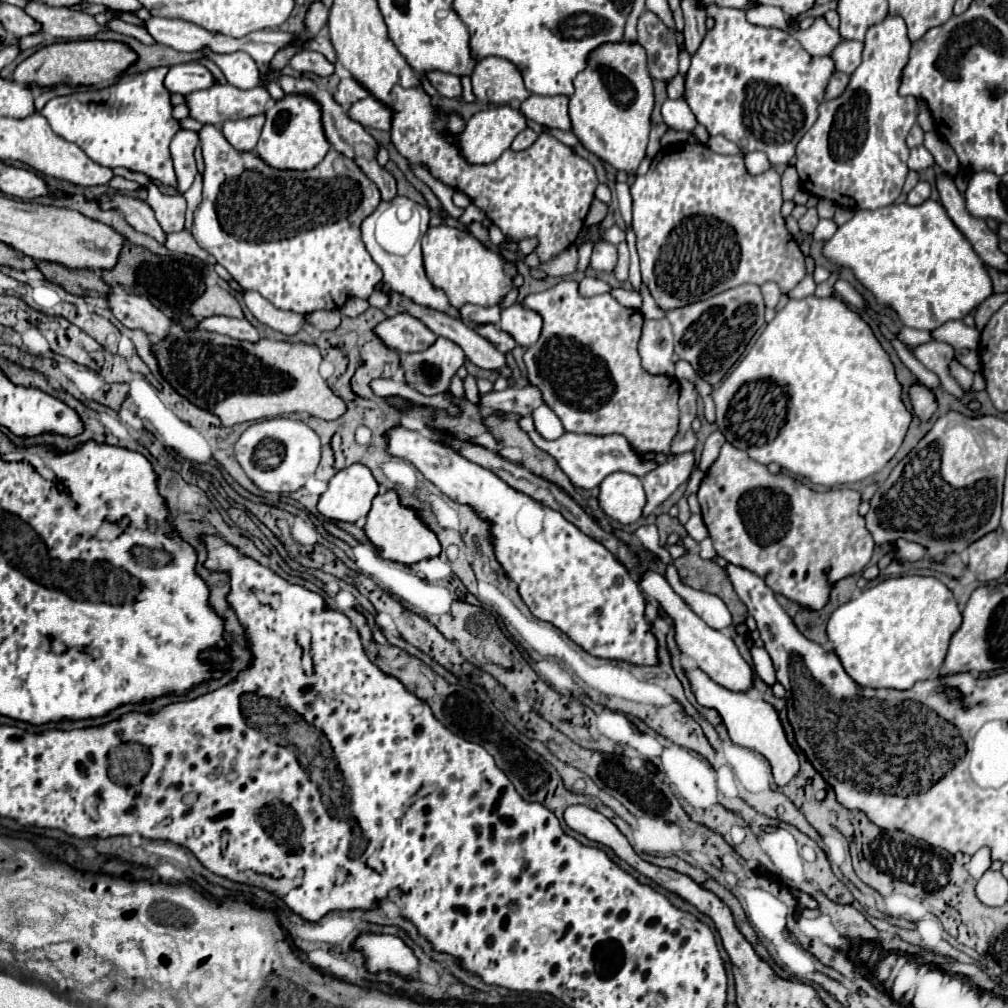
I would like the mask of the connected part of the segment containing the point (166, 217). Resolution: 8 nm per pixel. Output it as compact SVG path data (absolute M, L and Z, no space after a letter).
M115 167L113 169L115 175L121 175L125 179L133 179L141 185L145 185L149 189L149 197L147 203L153 207L157 221L161 223L165 233L175 233L175 231L183 231L183 221L185 221L185 199L179 197L169 197L163 195L143 173L129 173L123 167Z

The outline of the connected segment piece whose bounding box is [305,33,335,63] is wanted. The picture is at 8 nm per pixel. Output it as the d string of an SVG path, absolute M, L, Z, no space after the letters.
M325 33L317 35L317 39L311 39L309 43L305 43L305 49L311 49L311 51L319 51L323 53L331 63L335 63L335 51L333 51L333 45L329 41L329 37Z

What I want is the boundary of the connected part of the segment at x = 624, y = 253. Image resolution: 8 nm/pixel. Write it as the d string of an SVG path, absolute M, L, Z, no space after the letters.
M627 241L619 243L617 249L619 249L619 263L615 267L615 277L623 283L623 281L627 281L627 275L629 275L629 249L627 249Z

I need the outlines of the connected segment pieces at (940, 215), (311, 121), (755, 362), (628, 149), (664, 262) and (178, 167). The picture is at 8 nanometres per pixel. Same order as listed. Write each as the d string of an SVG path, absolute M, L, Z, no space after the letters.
M927 199L917 207L899 203L875 211L867 209L855 211L855 215L847 223L839 225L835 235L829 241L825 241L823 255L833 265L851 269L857 281L865 289L869 289L881 305L891 307L897 313L899 321L905 327L913 329L933 331L945 321L963 319L993 293L991 277L985 269L985 263L981 263L971 243L965 239L965 235L961 235L961 231L949 219L945 207L933 199Z
M285 95L285 99L277 101L265 117L267 121L255 147L255 155L269 167L307 171L323 161L329 151L329 143L325 143L325 133L321 131L321 109L313 103L313 99L305 95Z
M811 295L811 297L805 297L805 299L789 299L787 305L781 311L777 311L775 319L765 327L765 331L761 333L761 337L757 339L753 349L745 355L745 359L721 383L721 387L713 391L713 399L715 399L715 407L717 407L717 421L715 423L733 447L747 451L749 457L755 459L757 463L763 463L763 465L777 463L783 469L787 469L789 473L793 473L797 477L805 477L811 483L825 485L825 487L857 483L857 481L863 481L869 475L881 471L887 465L887 461L901 447L903 437L905 437L909 423L911 423L911 413L905 409L905 405L901 401L901 385L897 381L893 363L889 361L889 355L883 351L883 347L879 345L879 341L871 333L871 327L855 311L847 309L845 303L839 297L819 299L819 297Z
M601 43L587 57L587 67L573 79L575 93L569 97L571 131L579 143L611 163L619 171L635 175L651 131L651 111L655 105L653 77L647 69L647 53L639 43Z
M675 143L675 145L667 145L663 147L655 159L651 161L649 171L643 177L637 177L635 183L631 185L631 195L633 195L633 231L637 235L637 253L641 259L641 275L643 275L643 283L647 285L649 293L653 295L653 299L657 301L657 305L665 311L671 309L679 309L685 307L689 303L697 303L703 299L709 299L721 291L727 291L731 287L743 285L743 283L755 283L761 285L765 281L775 281L781 289L781 293L789 293L805 275L805 257L797 245L797 241L793 239L793 235L787 231L785 227L785 219L781 217L781 175L775 169L769 169L761 175L749 175L745 171L743 165L743 151L737 155L719 155L713 153L707 145L701 143Z
M177 131L175 137L171 139L169 153L175 167L179 191L187 191L193 185L193 179L197 175L197 165L193 157L197 145L199 145L199 137L195 131Z

